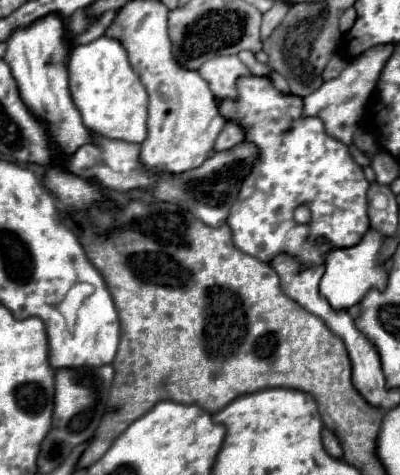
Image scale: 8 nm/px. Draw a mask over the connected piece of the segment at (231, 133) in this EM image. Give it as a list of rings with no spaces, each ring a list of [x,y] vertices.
[[[229,123],[229,125],[225,125],[223,131],[219,133],[219,137],[217,137],[217,141],[215,141],[215,151],[227,151],[227,149],[235,147],[237,143],[241,143],[243,137],[245,137],[243,129],[241,129],[239,125]]]

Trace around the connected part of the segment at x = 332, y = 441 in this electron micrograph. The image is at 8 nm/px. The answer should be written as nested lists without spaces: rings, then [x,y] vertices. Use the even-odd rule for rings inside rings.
[[[323,427],[323,431],[321,431],[321,441],[323,441],[325,451],[327,451],[331,457],[341,457],[341,455],[343,455],[343,451],[341,451],[341,445],[339,445],[337,437],[335,437],[335,435],[333,435],[333,431],[329,431],[327,427]]]

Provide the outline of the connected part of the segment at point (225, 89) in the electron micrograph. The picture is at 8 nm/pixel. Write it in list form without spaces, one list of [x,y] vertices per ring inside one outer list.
[[[223,55],[221,59],[211,59],[199,67],[199,75],[209,83],[209,89],[219,99],[235,99],[235,81],[241,75],[251,75],[251,71],[239,61],[237,55]]]

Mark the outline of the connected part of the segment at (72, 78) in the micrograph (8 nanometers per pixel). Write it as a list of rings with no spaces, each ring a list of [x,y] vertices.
[[[101,35],[91,43],[77,45],[69,57],[69,89],[83,123],[89,131],[107,139],[143,143],[147,137],[147,91],[127,59],[119,39]]]

